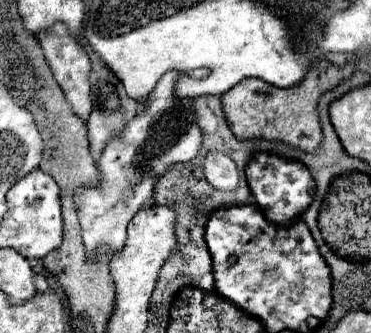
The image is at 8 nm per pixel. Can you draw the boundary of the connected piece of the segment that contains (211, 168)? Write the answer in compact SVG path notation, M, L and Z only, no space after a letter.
M209 151L203 159L203 169L209 185L213 185L215 189L231 191L239 183L235 161L221 151Z

